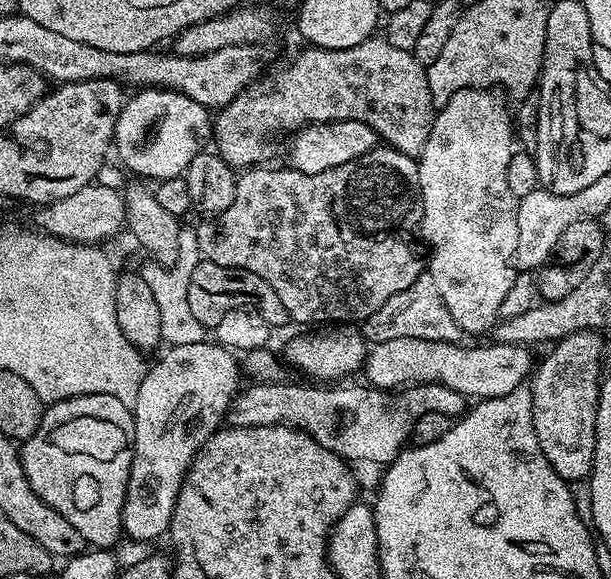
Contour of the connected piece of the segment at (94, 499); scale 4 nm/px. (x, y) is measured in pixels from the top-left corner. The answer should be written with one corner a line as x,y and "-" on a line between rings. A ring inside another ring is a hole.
82,394
47,405
38,430
19,449
22,470
34,494
58,510
82,534
85,545
96,550
115,549
115,544
122,540
122,510
134,458
135,425
133,409
122,406
118,398
110,394

